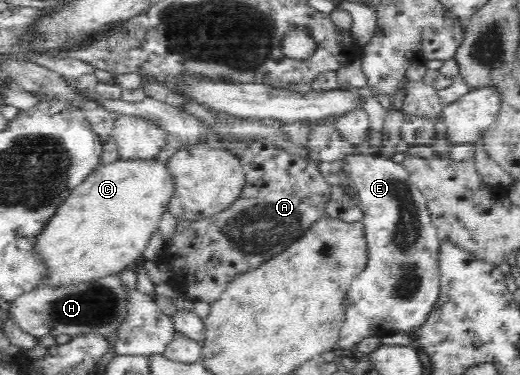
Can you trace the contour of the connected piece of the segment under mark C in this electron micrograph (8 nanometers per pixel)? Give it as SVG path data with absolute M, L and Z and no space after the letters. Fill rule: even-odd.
M157 158L148 159L132 159L132 160L118 160L115 162L110 162L107 164L102 163L96 171L93 171L76 190L72 191L71 197L63 202L62 208L58 211L56 217L53 221L50 221L49 227L46 227L44 233L42 233L41 238L38 239L37 250L44 256L46 262L49 263L50 271L53 275L50 275L50 282L48 285L63 286L68 284L73 284L76 282L100 279L100 277L106 277L110 274L119 274L120 271L125 268L137 265L137 263L143 259L142 253L146 251L148 243L152 241L152 237L158 233L158 225L162 221L162 217L170 210L170 202L173 201L177 194L176 187L176 177L174 177L173 172L170 171L168 163L164 161L159 161Z

